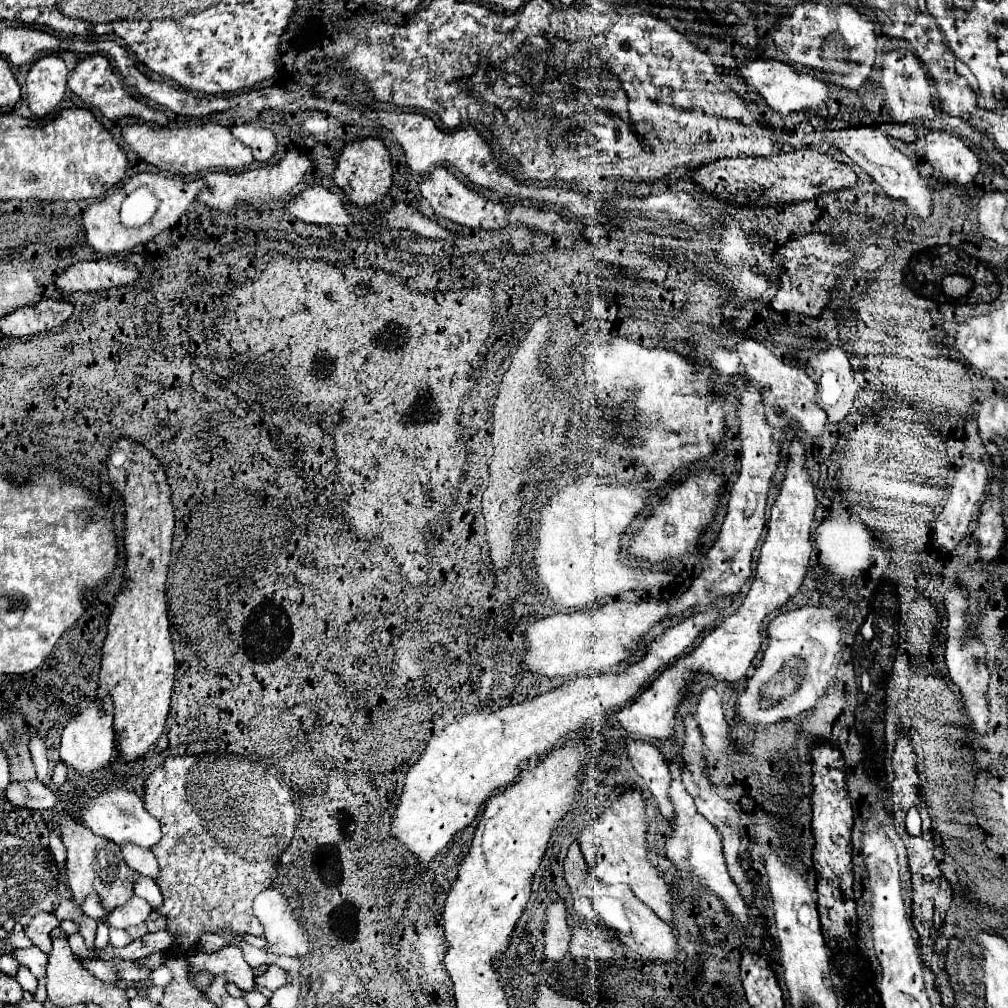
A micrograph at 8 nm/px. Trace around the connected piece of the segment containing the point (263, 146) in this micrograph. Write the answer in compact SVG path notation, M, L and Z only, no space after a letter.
M243 124L243 126L233 126L231 132L235 138L239 138L245 146L249 146L253 150L255 160L273 162L279 142L271 130L265 130L265 128L253 126L253 124Z

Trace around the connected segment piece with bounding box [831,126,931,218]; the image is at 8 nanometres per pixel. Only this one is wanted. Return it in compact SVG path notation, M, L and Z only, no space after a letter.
M859 126L859 128L843 128L831 132L833 144L843 150L853 160L863 160L863 170L885 190L891 198L901 198L911 208L911 214L917 218L927 218L931 214L931 192L927 190L925 182L917 172L917 164L911 162L905 154L889 144L889 136L875 130L873 126Z

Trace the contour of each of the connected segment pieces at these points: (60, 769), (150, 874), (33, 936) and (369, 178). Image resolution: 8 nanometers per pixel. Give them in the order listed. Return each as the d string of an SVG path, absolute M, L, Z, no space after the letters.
M59 762L59 764L55 766L55 770L53 770L53 776L51 776L51 784L49 784L49 788L51 788L51 790L59 790L67 780L69 780L69 770L67 770L65 764Z
M127 844L127 846L121 848L121 854L123 854L125 862L127 862L133 870L137 870L141 876L147 876L147 878L151 878L151 880L157 882L157 872L159 872L159 868L157 868L155 856L153 856L149 850L143 850L143 848L139 848L139 846Z
M41 912L41 914L37 914L37 916L31 918L31 922L23 928L23 932L27 934L27 938L29 938L41 952L49 954L49 950L51 950L51 938L49 938L49 934L51 934L51 930L53 930L59 922L61 922L61 920L57 920L53 914Z
M365 138L361 142L349 144L343 148L337 168L335 168L335 184L347 194L349 202L359 208L369 208L379 204L391 188L391 158L381 140Z

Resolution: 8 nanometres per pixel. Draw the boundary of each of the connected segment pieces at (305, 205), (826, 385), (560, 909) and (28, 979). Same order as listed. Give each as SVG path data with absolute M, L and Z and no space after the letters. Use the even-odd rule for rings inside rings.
M309 186L297 194L289 204L287 212L309 224L353 224L355 218L343 208L337 194L323 186Z
M829 346L829 348L817 352L815 356L811 356L805 370L807 370L809 378L815 380L819 386L817 388L817 404L827 412L829 422L841 422L845 416L849 416L849 412L853 408L853 400L859 390L859 386L853 378L849 354L843 354L843 350L839 346Z
M555 900L545 910L545 958L559 962L569 946L567 910L563 900Z
M19 968L17 982L21 984L21 988L23 988L23 990L27 990L27 992L35 994L35 990L37 990L37 978L35 978L27 968Z

